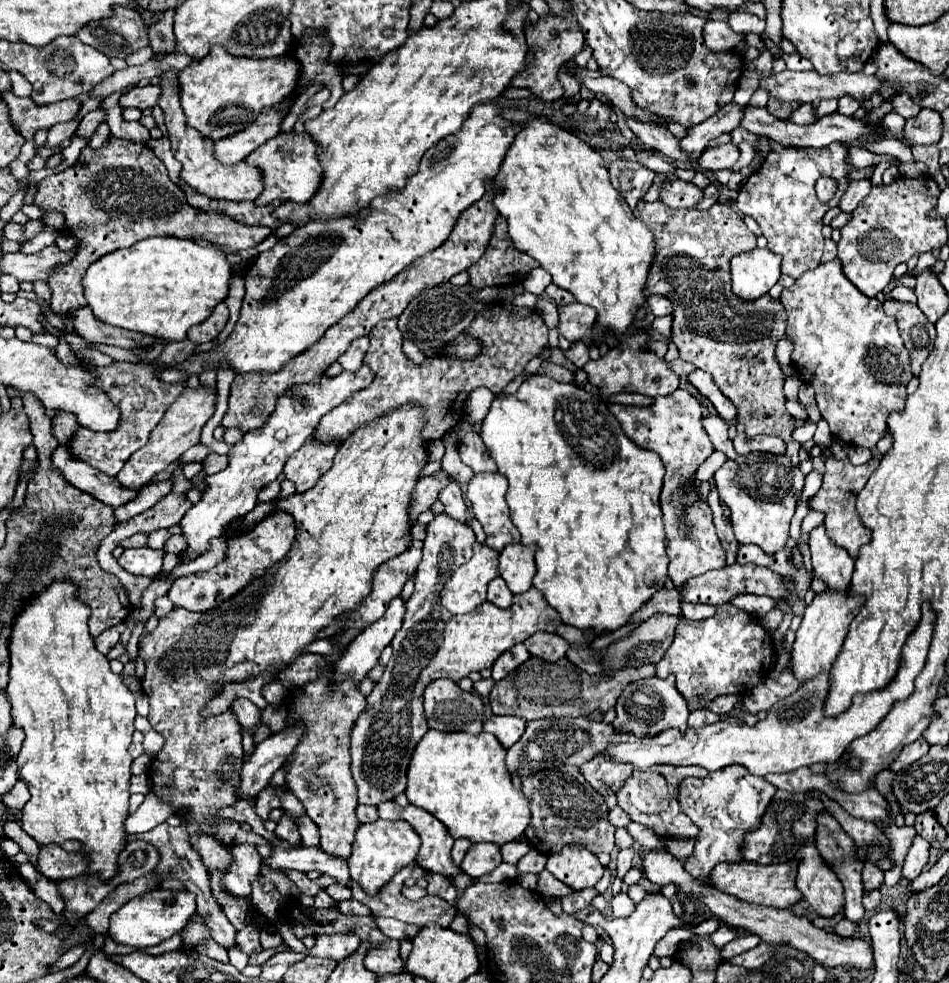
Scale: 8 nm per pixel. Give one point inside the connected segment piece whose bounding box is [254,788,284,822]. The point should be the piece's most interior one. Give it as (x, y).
(267, 800)

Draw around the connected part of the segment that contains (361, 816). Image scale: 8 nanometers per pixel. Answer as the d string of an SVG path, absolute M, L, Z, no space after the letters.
M360 804L356 808L356 814L358 814L358 820L360 824L368 824L368 822L376 822L378 820L378 810L374 806L364 806Z

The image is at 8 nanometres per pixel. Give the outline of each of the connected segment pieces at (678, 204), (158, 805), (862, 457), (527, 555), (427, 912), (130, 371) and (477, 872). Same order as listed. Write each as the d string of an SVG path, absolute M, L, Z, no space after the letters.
M670 174L662 182L658 200L662 200L670 208L694 208L702 200L702 190L690 182L682 182L674 174Z
M152 792L146 796L144 804L132 812L126 820L126 832L128 834L142 834L148 832L152 828L156 828L158 824L162 824L164 820L168 820L172 816L172 808L170 804L162 802L158 796L154 796Z
M852 446L850 450L848 450L848 460L852 462L852 464L864 464L866 460L870 460L872 458L872 454L870 454L870 450L868 448L860 448L860 446Z
M510 544L498 556L498 574L504 578L506 586L512 594L522 594L532 586L532 578L536 574L534 564L536 546Z
M413 862L406 866L402 872L398 872L392 880L390 880L390 884L386 884L376 896L366 896L364 894L364 890L356 884L356 882L350 882L348 886L350 886L350 890L352 890L352 894L354 894L354 898L358 900L358 902L362 902L364 906L368 906L370 910L372 910L372 914L374 916L388 916L388 918L396 918L396 920L400 920L400 922L406 922L406 924L416 924L418 928L424 928L426 924L430 924L430 922L436 922L436 924L440 924L442 928L448 928L450 926L450 922L454 920L454 916L456 916L456 910L448 904L448 902L444 902L440 896L430 896L430 894L426 894L422 900L418 900L418 902L410 902L410 900L406 900L404 896L402 896L402 892L400 892L400 888L402 888L402 884L404 884L404 878L414 877L419 873L422 877L425 877L426 871L420 868Z
M114 362L104 368L94 368L94 374L98 376L98 386L106 390L110 400L120 408L122 422L118 430L108 434L80 428L72 436L70 444L72 444L72 450L78 454L78 458L82 458L86 464L90 464L92 468L98 468L108 476L116 476L126 464L126 460L148 442L150 432L162 420L166 408L180 396L180 392L184 390L184 384L174 384L174 386L166 384L160 378L156 378L156 374L152 372L152 366L128 364L128 362Z
M472 844L460 864L462 872L472 876L472 878L480 878L484 874L490 874L498 864L502 862L500 850L494 844Z

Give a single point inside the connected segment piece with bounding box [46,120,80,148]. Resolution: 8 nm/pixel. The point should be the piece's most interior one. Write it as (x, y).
(57, 135)

